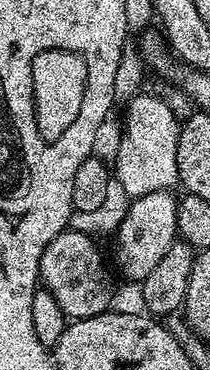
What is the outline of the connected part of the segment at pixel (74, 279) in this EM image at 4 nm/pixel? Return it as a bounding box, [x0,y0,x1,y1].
[40,231,115,318]

